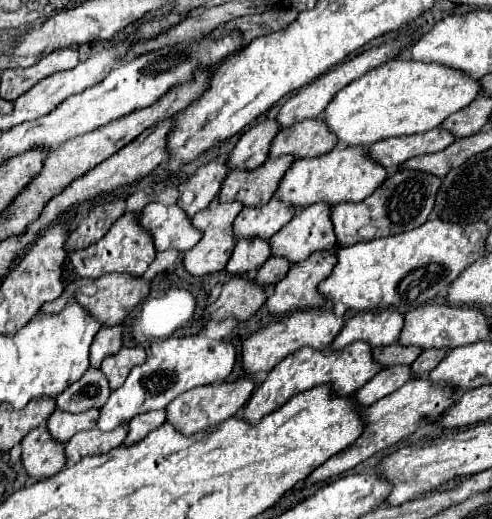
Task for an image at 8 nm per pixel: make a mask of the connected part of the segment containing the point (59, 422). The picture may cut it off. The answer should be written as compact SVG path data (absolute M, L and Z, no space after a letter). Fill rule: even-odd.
M55 410L47 420L47 430L51 432L51 438L55 442L65 444L77 432L91 430L97 418L99 410L87 410L87 414L63 414L61 410Z

